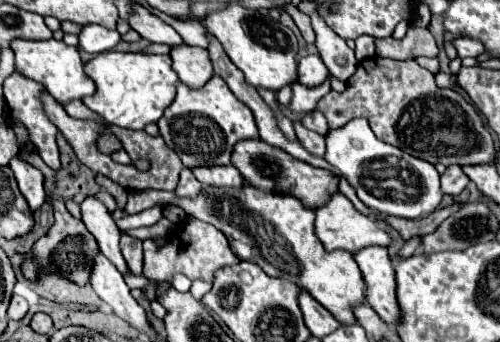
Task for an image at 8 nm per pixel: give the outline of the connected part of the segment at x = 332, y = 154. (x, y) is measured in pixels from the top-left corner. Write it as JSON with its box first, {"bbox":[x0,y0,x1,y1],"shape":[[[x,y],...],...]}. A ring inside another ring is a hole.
{"bbox":[324,118,442,218],"shape":[[[354,118],[342,128],[330,130],[326,136],[326,154],[324,160],[332,164],[336,170],[346,176],[350,186],[356,190],[358,198],[372,210],[388,216],[400,216],[400,218],[424,218],[430,212],[436,210],[436,206],[442,200],[440,190],[440,174],[436,168],[420,158],[414,158],[406,152],[402,152],[396,146],[390,146],[382,140],[378,140],[364,118]],[[388,156],[396,156],[400,162],[396,168],[372,168],[372,164],[378,166],[378,162],[386,160]]]}

